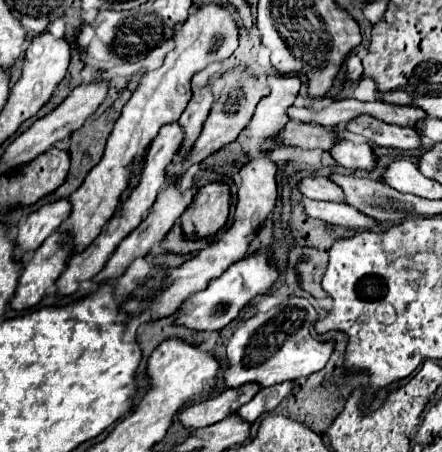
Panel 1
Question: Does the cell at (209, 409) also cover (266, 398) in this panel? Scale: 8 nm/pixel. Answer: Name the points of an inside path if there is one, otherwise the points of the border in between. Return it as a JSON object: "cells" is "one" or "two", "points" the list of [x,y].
{"cells":"two","points":[[236,413],[236,410],[238,410],[240,406],[243,406],[244,404],[250,402],[250,400],[252,400],[252,398],[261,389]]}

